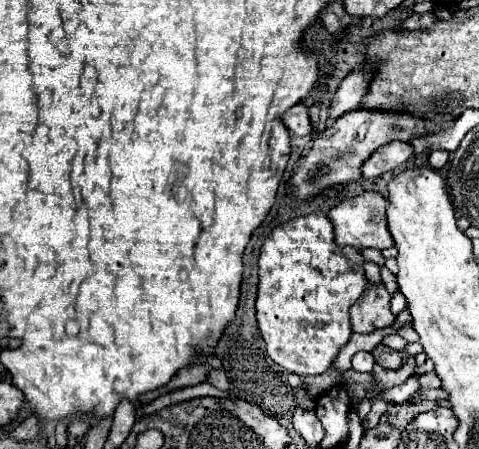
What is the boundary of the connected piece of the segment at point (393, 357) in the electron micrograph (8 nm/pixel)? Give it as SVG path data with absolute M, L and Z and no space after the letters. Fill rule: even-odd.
M379 344L377 348L373 348L373 358L379 366L387 368L387 370L399 370L403 366L403 358L399 356L399 352L387 348L385 344Z

